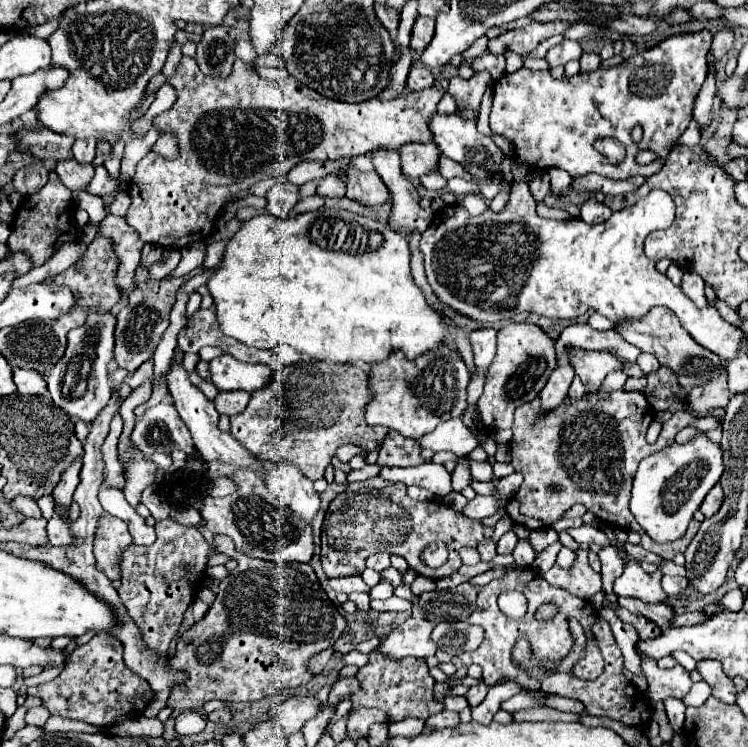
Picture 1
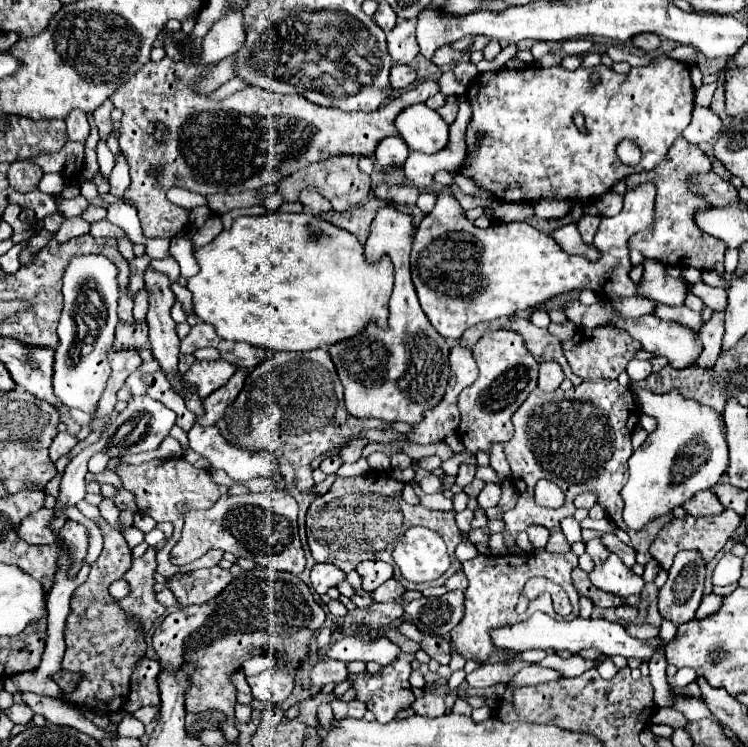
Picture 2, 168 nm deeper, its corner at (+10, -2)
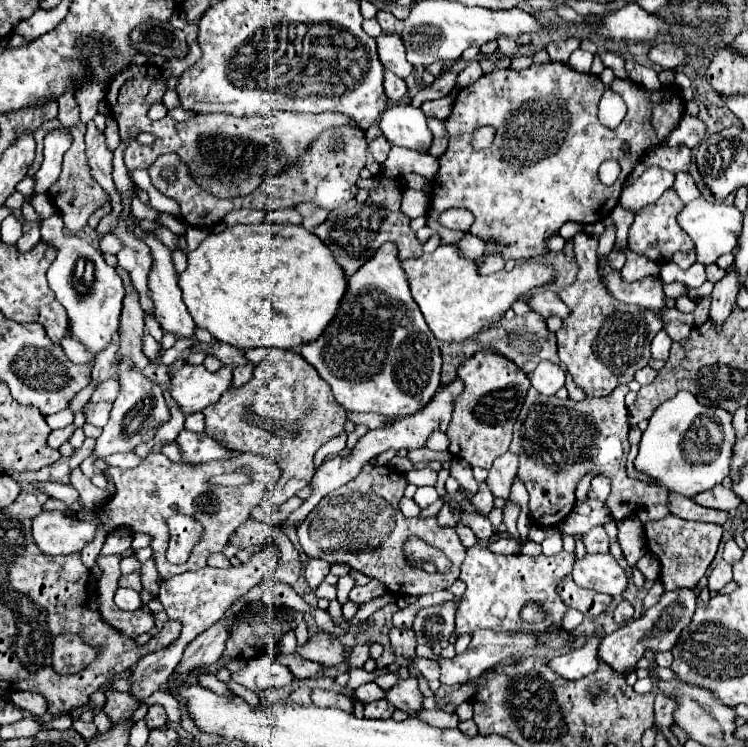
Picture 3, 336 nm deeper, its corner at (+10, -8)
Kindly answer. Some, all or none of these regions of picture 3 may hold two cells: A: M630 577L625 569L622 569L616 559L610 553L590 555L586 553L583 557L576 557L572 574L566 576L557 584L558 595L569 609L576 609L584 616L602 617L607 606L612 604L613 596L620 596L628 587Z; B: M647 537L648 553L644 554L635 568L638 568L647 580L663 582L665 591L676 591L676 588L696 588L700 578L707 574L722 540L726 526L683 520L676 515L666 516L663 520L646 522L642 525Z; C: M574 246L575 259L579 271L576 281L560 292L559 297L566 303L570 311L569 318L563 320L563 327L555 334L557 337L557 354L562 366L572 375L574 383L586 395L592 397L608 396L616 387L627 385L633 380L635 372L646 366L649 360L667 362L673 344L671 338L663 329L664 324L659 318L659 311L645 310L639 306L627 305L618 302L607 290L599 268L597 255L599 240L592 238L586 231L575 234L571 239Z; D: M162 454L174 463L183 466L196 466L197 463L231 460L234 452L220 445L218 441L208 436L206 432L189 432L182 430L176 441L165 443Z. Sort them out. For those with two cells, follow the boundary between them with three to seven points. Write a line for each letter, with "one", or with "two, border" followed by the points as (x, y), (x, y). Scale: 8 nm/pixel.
A: two, border (571, 574), (571, 578), (578, 585), (606, 593), (611, 597)
B: two, border (649, 550), (660, 564), (659, 578)
C: two, border (662, 329), (657, 332), (649, 344), (649, 355), (651, 357)
D: two, border (176, 441), (181, 454), (188, 461), (196, 463)

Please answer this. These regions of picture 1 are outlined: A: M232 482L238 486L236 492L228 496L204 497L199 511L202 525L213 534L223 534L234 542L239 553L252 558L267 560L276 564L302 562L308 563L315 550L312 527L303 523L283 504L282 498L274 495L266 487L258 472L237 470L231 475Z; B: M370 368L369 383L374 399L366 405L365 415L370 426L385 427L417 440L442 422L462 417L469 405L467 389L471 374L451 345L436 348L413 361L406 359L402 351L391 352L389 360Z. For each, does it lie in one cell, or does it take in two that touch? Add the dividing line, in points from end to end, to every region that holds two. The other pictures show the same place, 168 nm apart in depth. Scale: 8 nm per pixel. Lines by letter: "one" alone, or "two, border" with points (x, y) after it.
A: one
B: one

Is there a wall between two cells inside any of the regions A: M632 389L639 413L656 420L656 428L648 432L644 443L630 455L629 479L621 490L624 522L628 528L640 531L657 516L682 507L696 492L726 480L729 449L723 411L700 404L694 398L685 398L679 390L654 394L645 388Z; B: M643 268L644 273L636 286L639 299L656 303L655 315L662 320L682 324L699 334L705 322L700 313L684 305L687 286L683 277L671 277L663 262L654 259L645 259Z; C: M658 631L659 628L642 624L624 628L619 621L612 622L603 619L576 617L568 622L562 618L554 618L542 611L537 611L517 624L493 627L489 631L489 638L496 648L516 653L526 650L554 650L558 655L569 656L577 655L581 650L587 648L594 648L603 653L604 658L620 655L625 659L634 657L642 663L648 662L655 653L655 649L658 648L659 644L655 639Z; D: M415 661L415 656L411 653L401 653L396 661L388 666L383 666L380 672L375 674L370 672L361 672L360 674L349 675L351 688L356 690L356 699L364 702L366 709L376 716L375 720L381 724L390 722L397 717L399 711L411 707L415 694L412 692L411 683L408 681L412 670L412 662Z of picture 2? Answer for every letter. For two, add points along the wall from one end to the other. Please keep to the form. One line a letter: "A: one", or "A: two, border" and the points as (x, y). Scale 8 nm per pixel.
A: one
B: two, border (656, 303), (671, 306), (683, 305)
C: two, border (625, 628), (633, 637), (654, 639)
D: one

